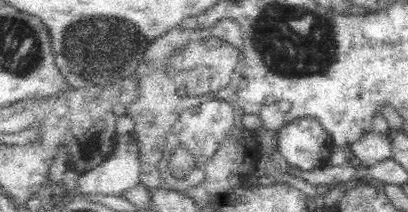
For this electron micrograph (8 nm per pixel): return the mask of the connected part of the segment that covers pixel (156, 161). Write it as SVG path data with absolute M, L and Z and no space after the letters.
M223 19L218 20L213 26L208 26L207 28L196 26L194 29L189 29L182 25L170 28L167 32L156 36L147 45L147 48L143 50L143 56L141 56L140 63L136 68L137 73L139 73L139 79L141 79L141 85L143 85L143 94L141 94L141 98L131 106L129 117L135 121L135 128L132 132L137 135L137 139L139 139L142 148L142 184L155 190L164 189L175 191L175 189L170 188L170 182L168 182L166 178L162 178L161 165L174 168L176 174L185 174L185 172L193 166L193 154L188 152L188 150L177 150L176 154L167 162L164 155L167 151L167 136L169 130L173 129L173 124L175 124L177 116L181 111L189 108L196 102L196 99L189 96L179 97L175 93L177 84L169 78L166 78L166 76L162 76L159 71L156 71L156 68L159 68L160 62L179 45L191 39L200 39L202 36L220 38L237 48L240 56L243 54L244 42L240 26L234 20Z

